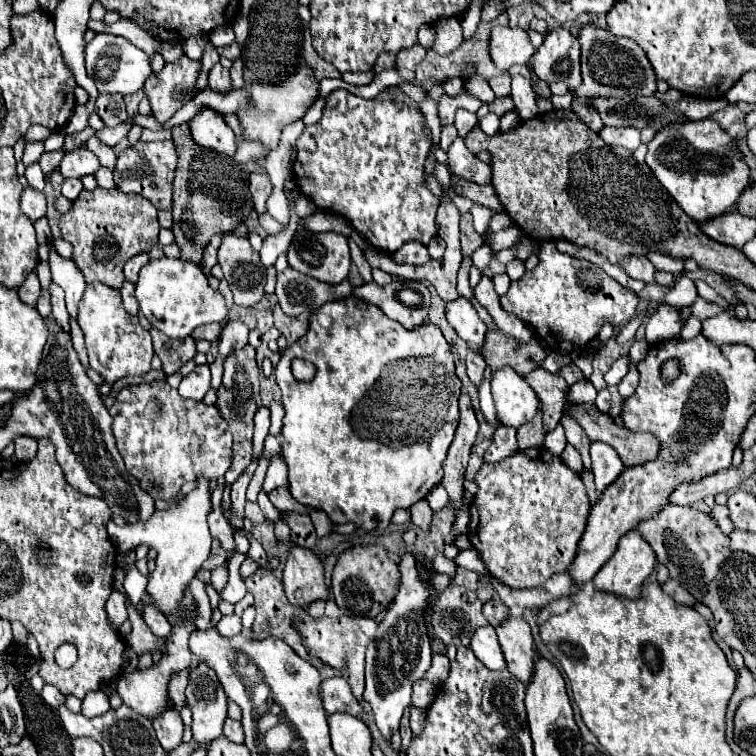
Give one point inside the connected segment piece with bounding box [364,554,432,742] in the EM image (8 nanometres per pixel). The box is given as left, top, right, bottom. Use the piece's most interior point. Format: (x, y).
(400, 655)

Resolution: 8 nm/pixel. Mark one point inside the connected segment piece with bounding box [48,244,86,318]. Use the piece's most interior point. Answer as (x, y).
(65, 273)

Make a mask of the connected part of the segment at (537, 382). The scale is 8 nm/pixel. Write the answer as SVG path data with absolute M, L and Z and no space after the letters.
M542 368L530 372L530 376L524 378L540 398L542 402L542 412L544 412L544 430L552 432L562 418L562 408L564 408L564 390L568 388L565 380L558 374L550 374Z

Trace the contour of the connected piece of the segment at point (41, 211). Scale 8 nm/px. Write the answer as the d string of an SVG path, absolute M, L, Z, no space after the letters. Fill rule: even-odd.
M26 188L20 198L20 208L34 222L46 214L46 198L42 192L36 192L34 188Z

